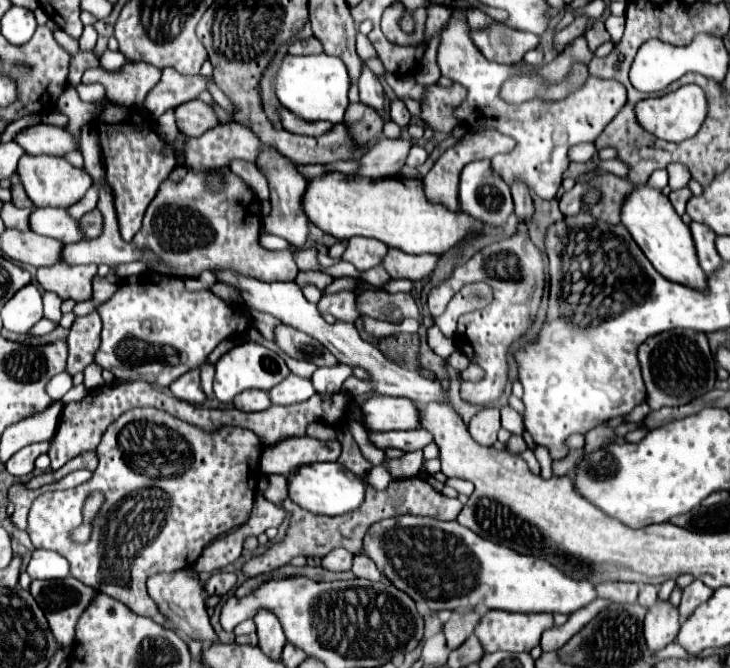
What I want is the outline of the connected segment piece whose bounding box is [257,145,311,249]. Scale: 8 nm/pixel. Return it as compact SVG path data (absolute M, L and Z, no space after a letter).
M267 145L257 157L257 165L261 167L261 171L269 175L269 189L271 189L271 213L263 219L263 227L261 227L263 233L279 235L299 249L305 247L305 243L309 241L309 227L311 227L311 221L303 209L303 195L307 191L307 181L297 173L295 165L289 159L281 157L281 153L277 153Z

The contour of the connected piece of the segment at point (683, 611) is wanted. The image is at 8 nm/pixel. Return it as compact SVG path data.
M693 581L689 587L685 587L683 597L681 597L681 605L679 605L681 619L689 619L693 615L693 611L701 603L705 603L711 595L713 595L713 591L709 587L705 587L701 581Z

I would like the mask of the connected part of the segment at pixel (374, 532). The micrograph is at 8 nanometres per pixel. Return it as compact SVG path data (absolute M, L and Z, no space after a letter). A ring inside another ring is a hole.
M399 515L375 523L365 535L365 555L423 611L469 611L477 605L511 613L571 615L597 599L595 585L573 579L545 559L521 555L509 547L481 539L457 521Z

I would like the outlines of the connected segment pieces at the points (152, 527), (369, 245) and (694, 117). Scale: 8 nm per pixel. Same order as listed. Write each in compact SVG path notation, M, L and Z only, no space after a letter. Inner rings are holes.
M135 407L115 419L103 433L99 443L99 467L87 483L77 489L46 492L33 502L26 532L35 549L61 553L71 565L71 575L81 583L125 603L133 613L177 631L177 627L161 615L157 603L153 599L145 599L145 581L157 571L191 567L205 545L233 527L239 527L249 517L255 489L261 479L261 467L255 465L259 463L261 453L261 441L249 429L225 427L225 431L217 431L217 435L205 435L205 431L197 431L197 427L181 423L181 419L175 419L165 411ZM93 491L101 491L105 501L101 505L101 513L93 519L89 541L77 543L71 539L71 531L81 525L83 503Z
M353 237L353 239L349 239L349 247L341 259L353 263L359 271L367 271L367 269L379 265L383 255L385 255L385 245L381 241Z
M685 85L673 93L663 95L663 97L649 97L649 105L647 105L647 101L645 101L645 105L637 105L635 113L637 113L637 121L649 133L657 135L659 139L685 141L701 129L701 123L707 117L707 109L709 109L709 103L707 103L705 91L697 85Z

